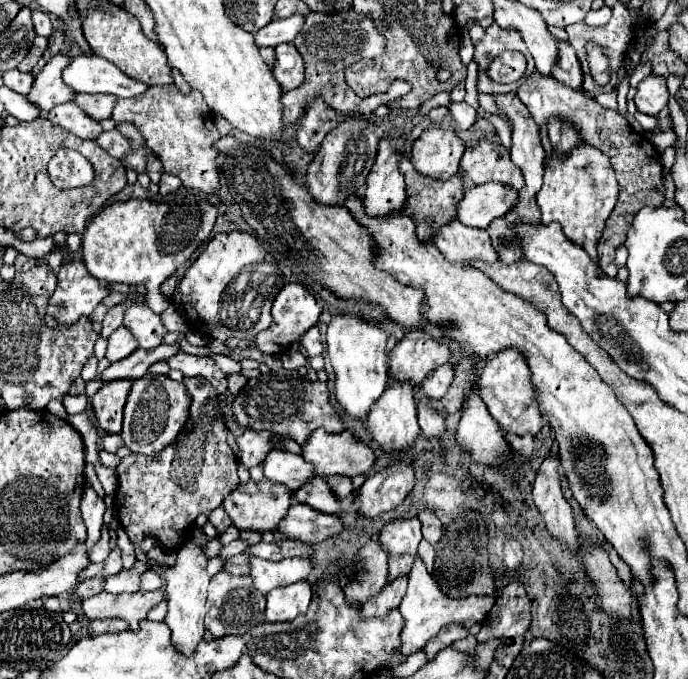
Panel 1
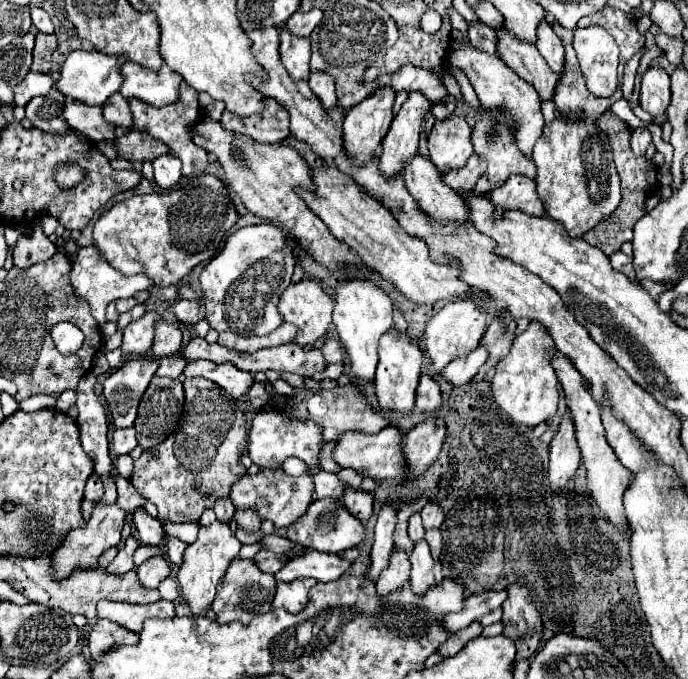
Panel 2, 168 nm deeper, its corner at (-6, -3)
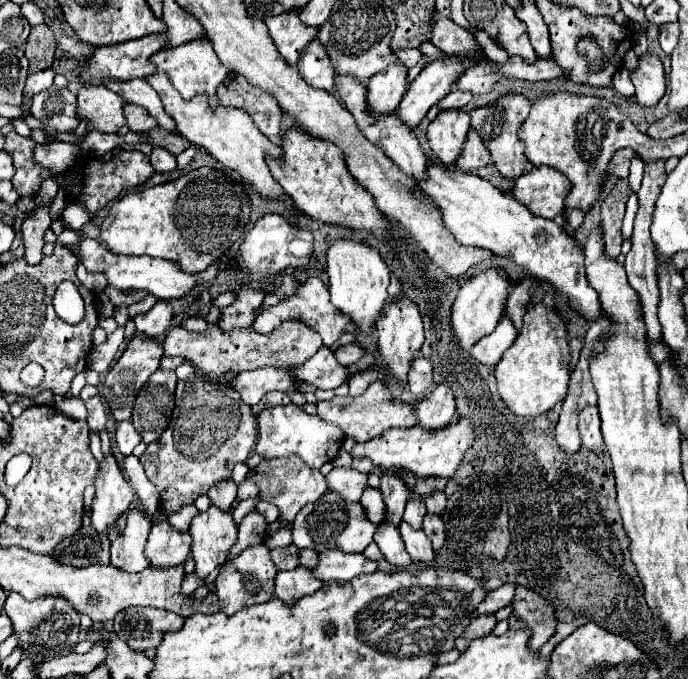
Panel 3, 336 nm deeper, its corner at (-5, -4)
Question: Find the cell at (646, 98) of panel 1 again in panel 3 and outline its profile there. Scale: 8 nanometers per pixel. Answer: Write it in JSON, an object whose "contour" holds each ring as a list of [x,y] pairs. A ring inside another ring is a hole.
{"contour":[[[645,51],[639,57],[637,69],[631,71],[631,81],[635,85],[637,103],[645,107],[655,105],[665,95],[665,83],[667,83],[661,59],[655,53]]]}

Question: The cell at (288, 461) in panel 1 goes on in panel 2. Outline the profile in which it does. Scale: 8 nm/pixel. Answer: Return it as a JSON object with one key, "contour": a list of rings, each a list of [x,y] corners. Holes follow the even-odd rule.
{"contour":[[[318,472],[312,476],[316,486],[316,498],[340,498],[344,492],[344,484],[332,472]]]}

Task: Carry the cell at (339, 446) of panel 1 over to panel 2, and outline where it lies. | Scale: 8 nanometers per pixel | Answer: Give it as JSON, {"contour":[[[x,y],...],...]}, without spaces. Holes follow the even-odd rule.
{"contour":[[[386,426],[376,434],[362,432],[346,432],[336,440],[336,448],[332,458],[340,468],[352,468],[364,478],[384,480],[384,478],[402,478],[404,476],[404,460],[402,460],[402,438],[396,428]]]}

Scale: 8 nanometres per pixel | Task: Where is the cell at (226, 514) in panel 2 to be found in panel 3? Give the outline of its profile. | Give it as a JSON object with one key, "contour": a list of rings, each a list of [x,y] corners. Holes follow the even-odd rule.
{"contour":[[[227,479],[227,481],[219,481],[215,483],[211,489],[209,489],[209,499],[213,505],[217,505],[219,509],[229,509],[231,503],[235,501],[237,497],[237,485],[233,479]]]}

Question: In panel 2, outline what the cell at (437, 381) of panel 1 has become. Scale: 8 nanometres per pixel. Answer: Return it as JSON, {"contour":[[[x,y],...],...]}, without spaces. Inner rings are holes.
{"contour":[[[478,346],[476,350],[472,350],[472,354],[458,358],[454,362],[450,362],[444,370],[442,370],[442,378],[452,384],[452,386],[464,386],[470,382],[470,378],[480,370],[480,366],[486,362],[486,350],[482,346]]]}

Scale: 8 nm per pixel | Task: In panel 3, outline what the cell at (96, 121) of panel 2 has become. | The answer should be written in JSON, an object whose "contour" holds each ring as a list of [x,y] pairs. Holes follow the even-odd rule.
{"contour":[[[81,87],[77,95],[77,115],[91,121],[101,133],[117,133],[125,125],[123,107],[127,101],[107,87]]]}

